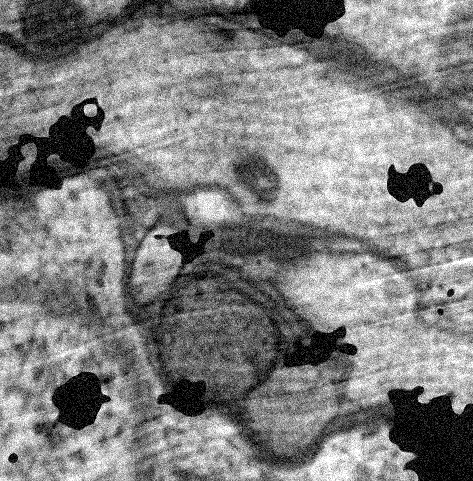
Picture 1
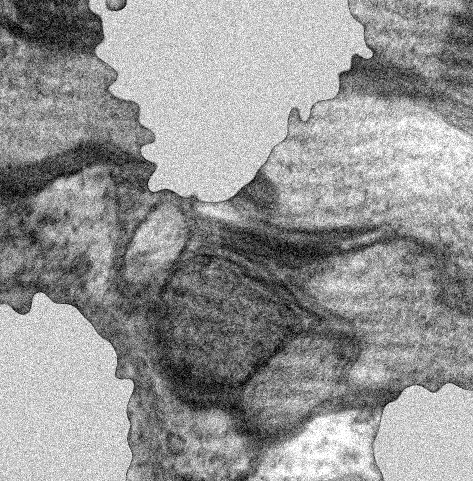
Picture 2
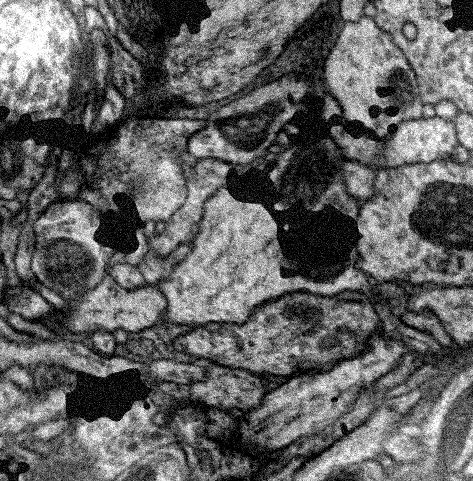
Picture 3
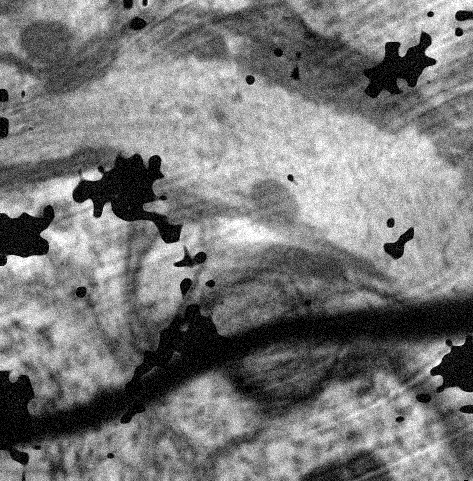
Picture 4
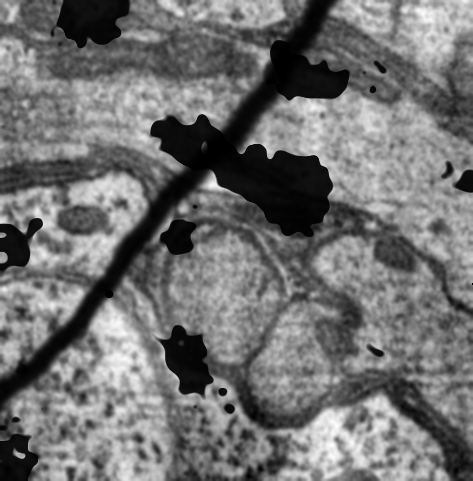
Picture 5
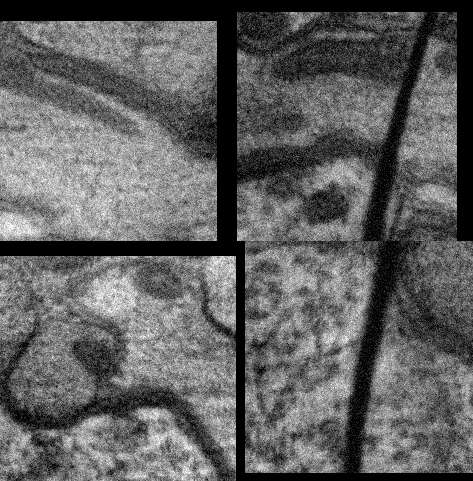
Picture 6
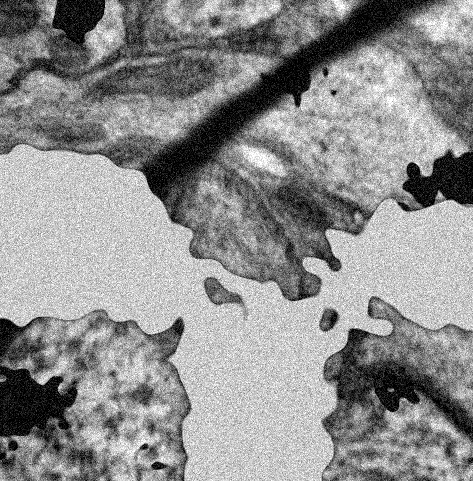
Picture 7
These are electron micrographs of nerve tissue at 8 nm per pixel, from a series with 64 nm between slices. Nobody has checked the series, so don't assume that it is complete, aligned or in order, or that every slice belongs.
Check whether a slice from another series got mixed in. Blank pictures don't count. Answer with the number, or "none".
3

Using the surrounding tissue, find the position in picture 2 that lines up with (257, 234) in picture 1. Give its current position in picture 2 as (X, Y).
(261, 240)

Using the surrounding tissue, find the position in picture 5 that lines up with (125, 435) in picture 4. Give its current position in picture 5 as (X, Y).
(123, 466)

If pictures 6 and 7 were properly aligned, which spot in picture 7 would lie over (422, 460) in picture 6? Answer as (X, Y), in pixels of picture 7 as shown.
(167, 456)

